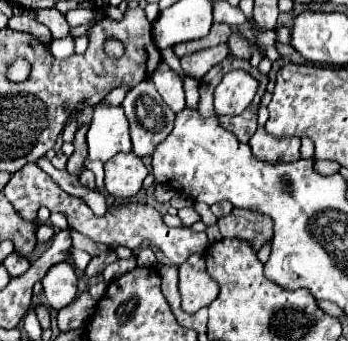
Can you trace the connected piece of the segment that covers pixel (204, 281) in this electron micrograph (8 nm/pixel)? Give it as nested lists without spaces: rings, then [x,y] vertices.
[[[194,253],[190,255],[180,267],[180,295],[182,295],[182,309],[186,313],[196,313],[202,307],[208,307],[218,297],[218,283],[206,273],[204,255]]]

